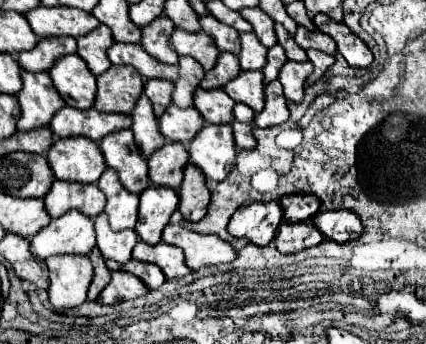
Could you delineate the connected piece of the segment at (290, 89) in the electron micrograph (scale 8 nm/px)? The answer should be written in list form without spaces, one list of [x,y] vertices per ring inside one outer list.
[[[288,61],[282,69],[280,69],[280,77],[278,81],[284,87],[284,95],[288,101],[300,103],[304,97],[304,81],[306,77],[312,73],[312,63],[296,63],[296,61]]]

